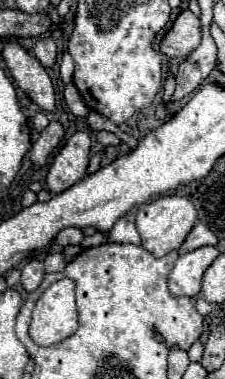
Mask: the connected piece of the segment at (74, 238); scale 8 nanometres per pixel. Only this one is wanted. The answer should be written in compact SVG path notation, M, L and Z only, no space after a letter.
M64 228L64 230L60 230L60 234L56 234L54 244L60 244L60 246L80 244L82 238L84 238L84 234L80 232L80 228Z

